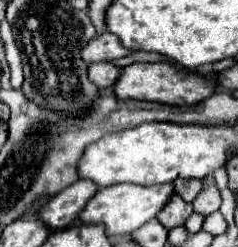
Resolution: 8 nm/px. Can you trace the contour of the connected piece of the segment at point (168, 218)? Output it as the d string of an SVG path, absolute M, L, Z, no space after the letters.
M175 193L175 199L171 199L171 203L167 203L167 207L163 207L163 211L159 211L157 219L167 227L167 229L173 229L173 227L179 227L185 223L187 215L191 215L193 207L191 203L185 203L177 193Z

